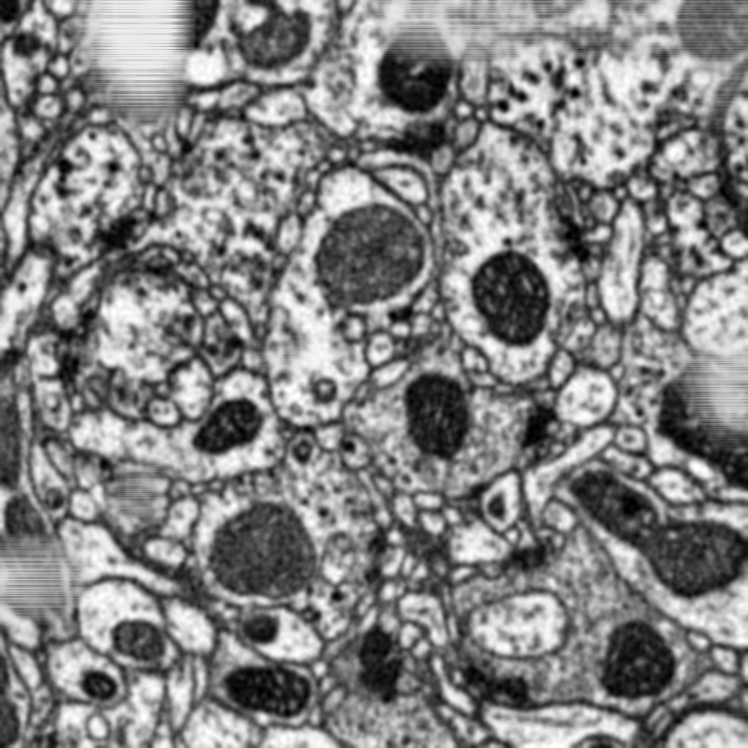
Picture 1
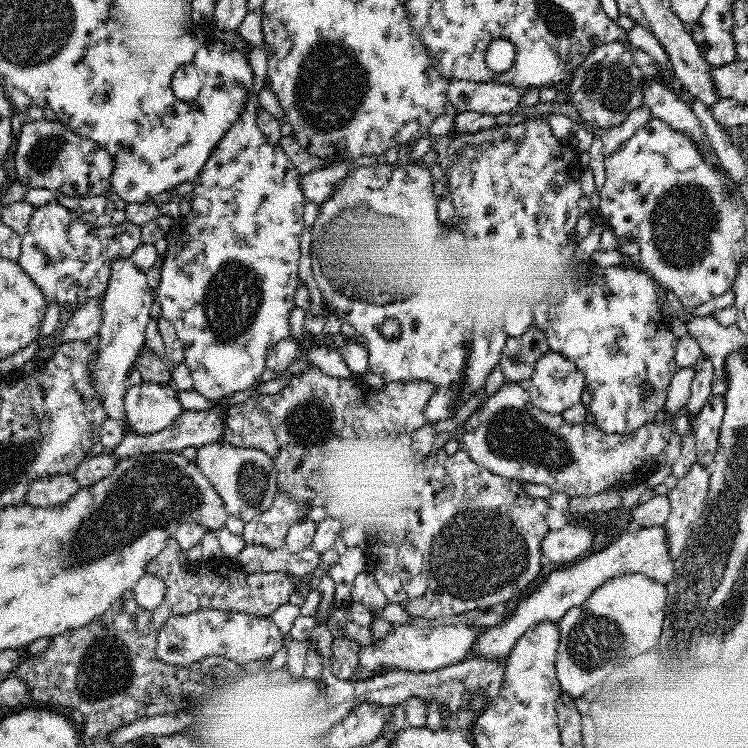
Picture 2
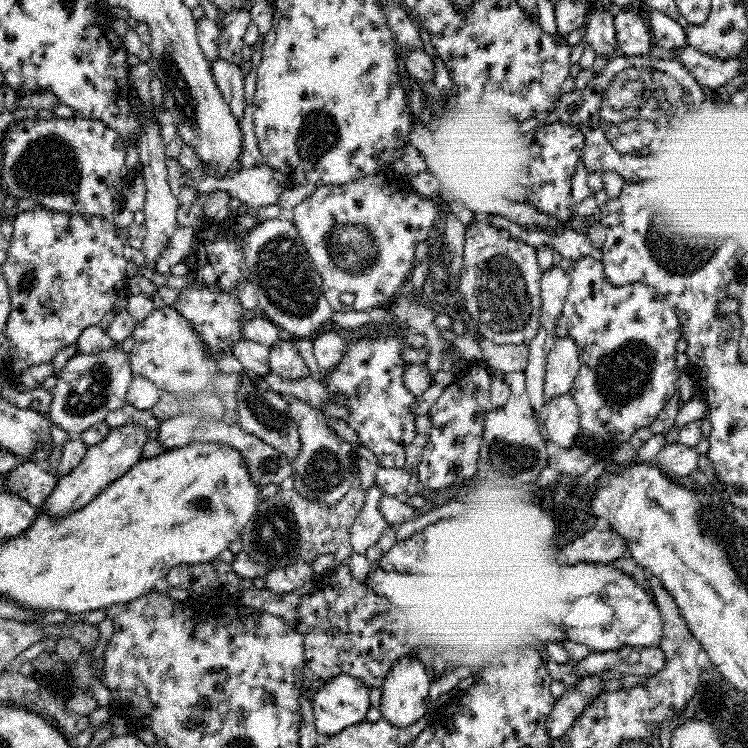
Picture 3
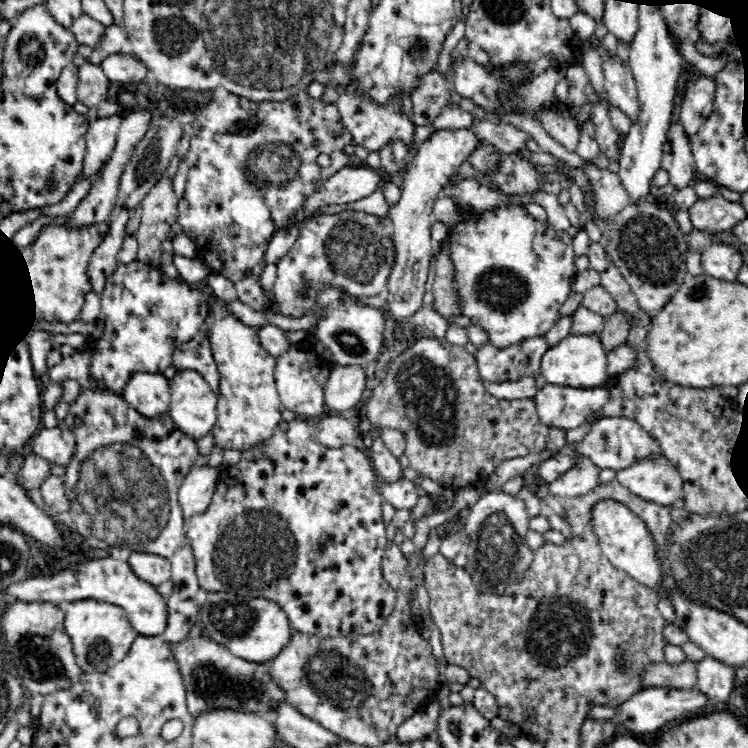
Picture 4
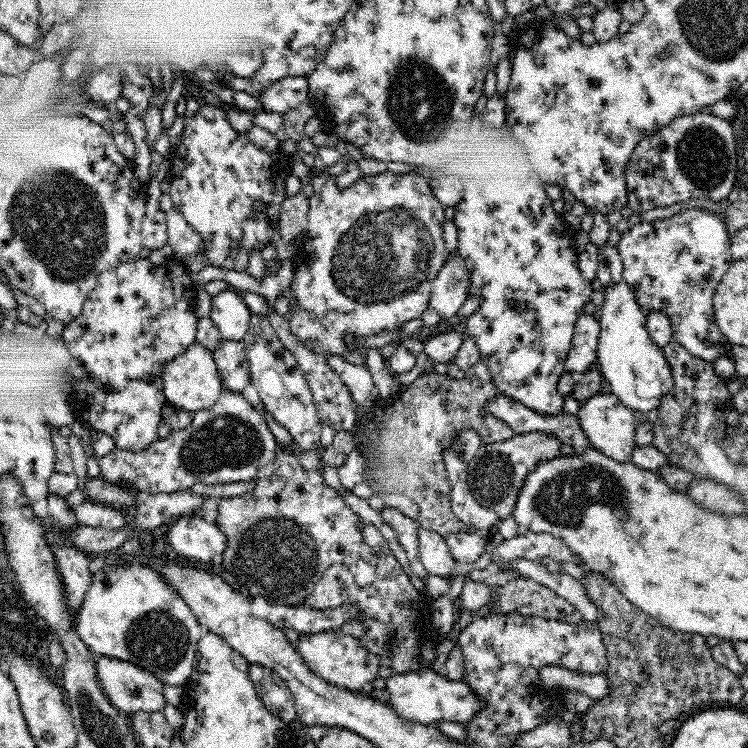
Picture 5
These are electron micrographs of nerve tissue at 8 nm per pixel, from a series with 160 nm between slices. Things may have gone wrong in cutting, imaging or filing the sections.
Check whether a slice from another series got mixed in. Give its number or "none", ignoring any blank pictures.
none

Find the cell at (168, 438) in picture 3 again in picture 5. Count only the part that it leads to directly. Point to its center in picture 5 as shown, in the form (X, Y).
(521, 262)

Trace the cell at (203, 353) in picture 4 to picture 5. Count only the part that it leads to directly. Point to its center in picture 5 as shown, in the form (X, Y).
(230, 360)

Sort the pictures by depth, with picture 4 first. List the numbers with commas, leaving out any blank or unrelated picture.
4, 1, 2, 5, 3

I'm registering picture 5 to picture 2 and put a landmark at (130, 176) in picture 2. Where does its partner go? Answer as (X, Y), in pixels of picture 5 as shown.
(617, 176)

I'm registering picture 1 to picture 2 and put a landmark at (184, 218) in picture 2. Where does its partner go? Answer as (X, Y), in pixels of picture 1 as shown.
(563, 218)

